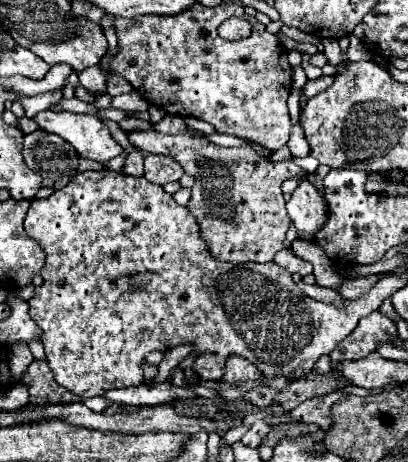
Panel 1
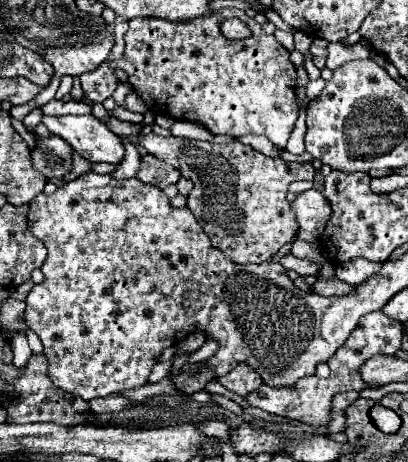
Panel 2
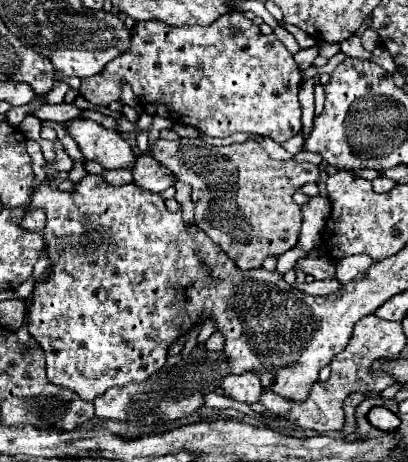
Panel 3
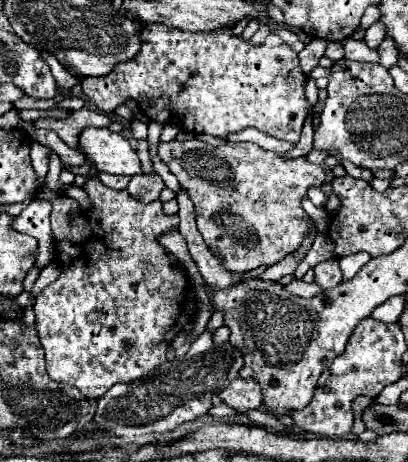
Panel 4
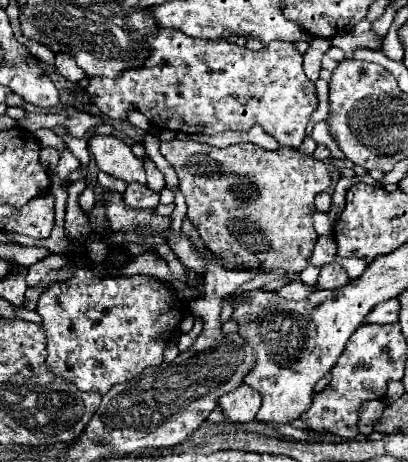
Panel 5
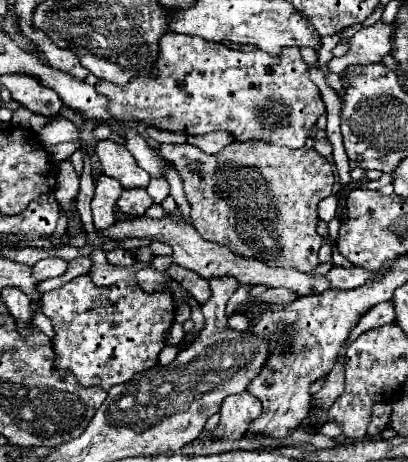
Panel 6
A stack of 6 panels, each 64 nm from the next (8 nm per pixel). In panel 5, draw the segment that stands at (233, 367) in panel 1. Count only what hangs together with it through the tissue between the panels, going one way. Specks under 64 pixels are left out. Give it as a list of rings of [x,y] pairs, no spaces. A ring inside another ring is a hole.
[[[240,384],[238,388],[220,398],[220,406],[230,422],[254,420],[260,410],[260,402],[262,402],[260,394],[256,394],[256,390],[250,388],[248,384]]]

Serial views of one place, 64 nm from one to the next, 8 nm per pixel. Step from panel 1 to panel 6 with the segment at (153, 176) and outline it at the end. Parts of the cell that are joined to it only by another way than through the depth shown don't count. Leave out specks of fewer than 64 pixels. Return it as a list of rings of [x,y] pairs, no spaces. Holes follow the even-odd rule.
[[[128,188],[118,198],[116,208],[120,208],[120,212],[130,214],[130,216],[142,216],[146,212],[146,208],[150,208],[152,204],[154,204],[154,200],[150,198],[150,194],[144,188]]]

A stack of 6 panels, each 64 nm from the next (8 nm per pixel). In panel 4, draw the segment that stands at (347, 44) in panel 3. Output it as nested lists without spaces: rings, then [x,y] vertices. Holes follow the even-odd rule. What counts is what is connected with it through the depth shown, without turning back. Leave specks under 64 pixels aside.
[[[348,38],[344,42],[344,58],[348,58],[348,60],[360,60],[360,62],[378,62],[378,52],[368,48],[362,40]]]

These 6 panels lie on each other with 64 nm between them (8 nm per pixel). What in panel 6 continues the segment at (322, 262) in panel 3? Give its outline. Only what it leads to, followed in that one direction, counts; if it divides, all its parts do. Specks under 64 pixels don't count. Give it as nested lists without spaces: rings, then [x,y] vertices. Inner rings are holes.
[[[332,266],[326,272],[326,280],[330,282],[330,288],[358,288],[358,284],[364,284],[368,276],[376,276],[376,272],[368,272],[364,268],[342,268]]]

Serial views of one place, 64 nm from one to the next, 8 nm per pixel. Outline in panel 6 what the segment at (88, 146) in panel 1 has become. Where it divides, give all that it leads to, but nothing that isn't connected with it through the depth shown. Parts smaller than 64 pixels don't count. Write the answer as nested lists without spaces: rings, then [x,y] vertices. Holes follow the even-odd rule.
[[[98,140],[96,142],[96,156],[102,164],[106,176],[120,180],[124,188],[146,188],[148,186],[148,172],[144,172],[134,156],[128,152],[126,146],[116,144],[114,140]]]

